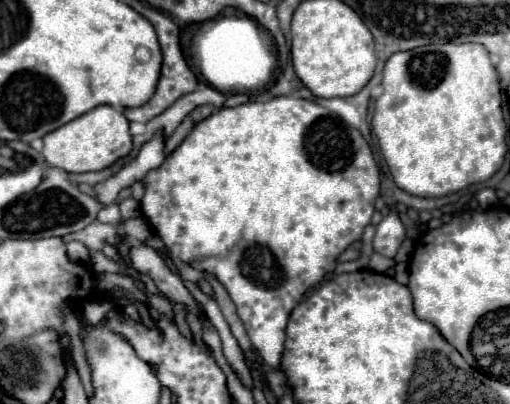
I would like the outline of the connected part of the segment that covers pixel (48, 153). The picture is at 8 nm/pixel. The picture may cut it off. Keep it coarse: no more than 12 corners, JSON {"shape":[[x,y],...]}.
{"shape":[[98,106],[44,136],[50,166],[80,174],[132,150],[122,110]]}

